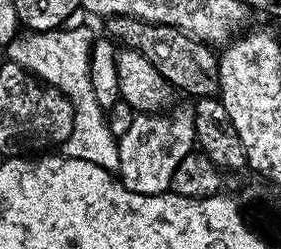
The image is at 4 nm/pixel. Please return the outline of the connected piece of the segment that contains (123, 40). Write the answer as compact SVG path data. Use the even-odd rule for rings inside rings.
M108 17L105 25L108 38L114 39L122 48L145 55L145 59L149 59L149 63L153 63L153 67L157 67L157 71L161 71L164 79L178 92L180 89L181 92L188 93L191 99L213 97L218 94L219 58L212 46L196 41L177 27L153 25L136 17Z

